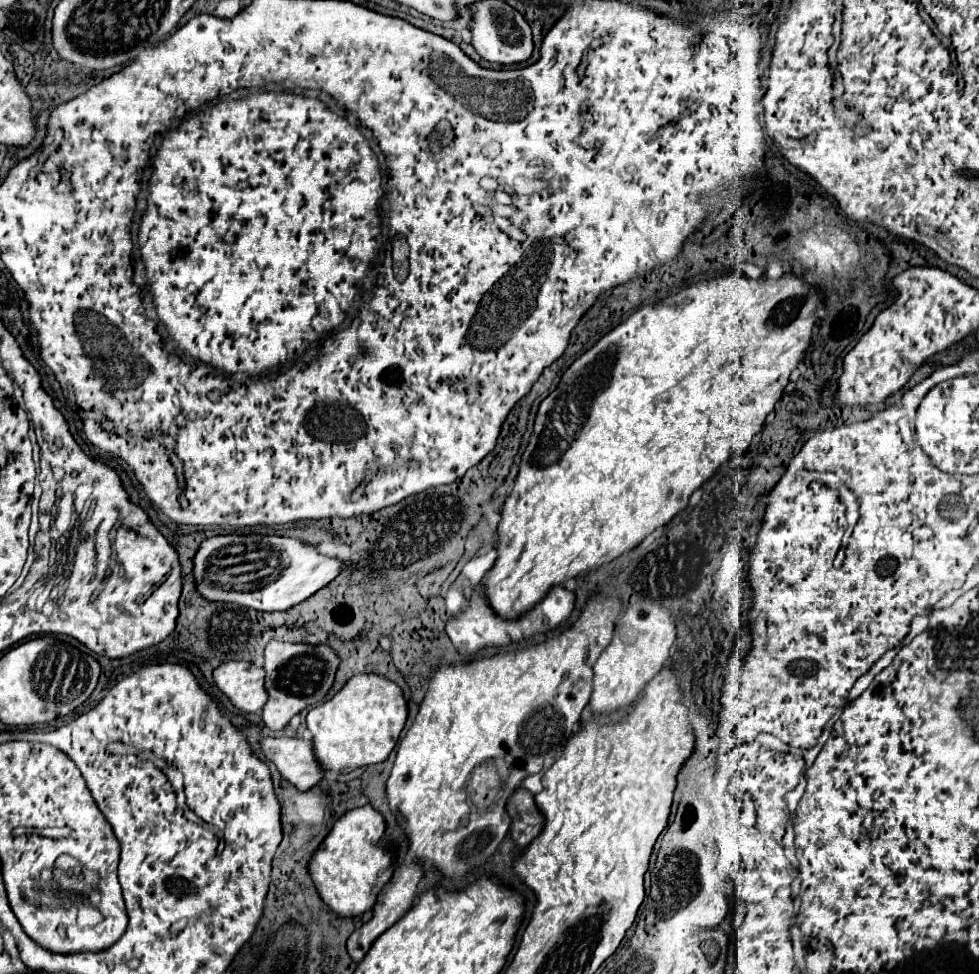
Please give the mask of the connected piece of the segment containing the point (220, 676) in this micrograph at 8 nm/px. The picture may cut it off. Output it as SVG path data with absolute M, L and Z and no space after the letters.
M228 661L214 669L214 685L242 713L256 713L268 695L264 689L264 669L246 661Z

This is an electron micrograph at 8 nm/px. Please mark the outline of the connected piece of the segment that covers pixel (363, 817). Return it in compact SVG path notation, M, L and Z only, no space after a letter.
M364 805L344 813L324 837L308 863L310 879L320 899L342 917L358 917L370 911L376 903L378 891L392 877L390 853L394 849L384 845L384 817L372 807Z

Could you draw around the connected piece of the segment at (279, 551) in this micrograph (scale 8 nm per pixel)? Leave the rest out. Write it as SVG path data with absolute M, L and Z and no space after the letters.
M216 535L200 543L192 559L192 575L198 593L208 601L236 603L256 611L286 611L340 573L336 557L316 553L316 547L290 537L270 535Z

